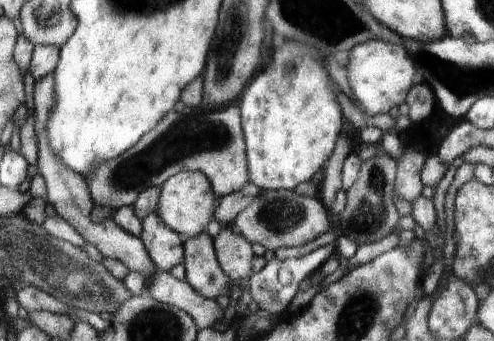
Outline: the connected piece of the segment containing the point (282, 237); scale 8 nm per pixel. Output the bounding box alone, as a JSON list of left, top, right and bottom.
[231,190,330,252]

